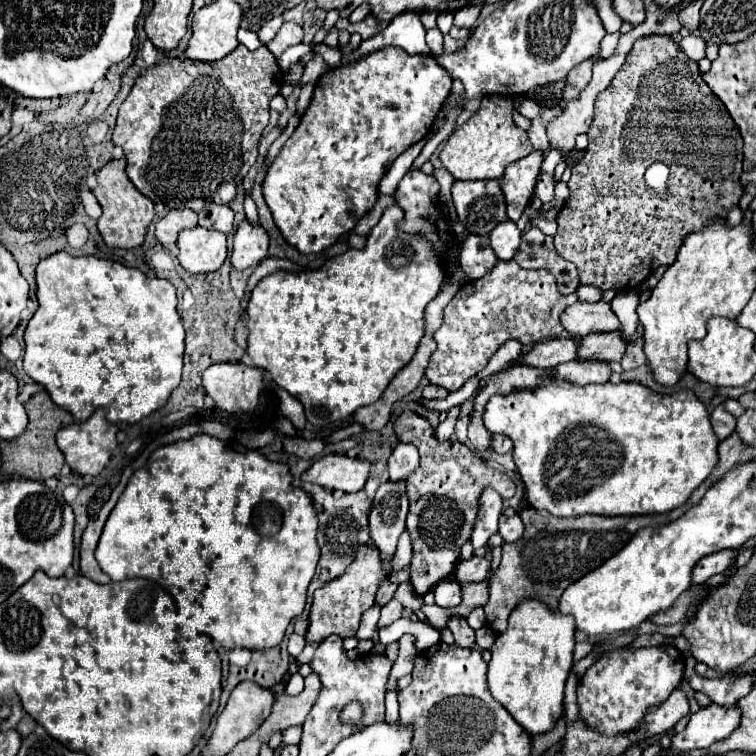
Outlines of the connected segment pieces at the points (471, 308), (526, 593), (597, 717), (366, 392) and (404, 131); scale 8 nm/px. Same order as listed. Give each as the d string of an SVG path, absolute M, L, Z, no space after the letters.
M497 260L489 274L465 284L445 306L443 324L435 332L437 350L429 358L425 376L431 384L455 392L483 370L507 340L519 340L527 346L557 338L563 332L559 316L575 302L577 294L563 296L547 270L525 270L513 260Z
M527 508L519 512L519 516L525 524L525 534L513 544L503 544L501 564L493 572L489 586L491 598L485 606L485 614L487 626L493 632L505 630L509 614L523 598L539 598L547 606L557 608L559 598L569 584L577 582L587 572L599 568L631 538L631 532L627 530L627 516L609 518L585 514L575 518L555 518L553 514L547 514L547 510L535 508Z
M667 644L667 646L655 646L655 648L639 648L635 652L631 650L611 650L605 656L601 656L599 660L595 660L595 664L585 672L585 676L579 682L577 688L577 700L579 700L579 708L581 708L581 716L585 718L587 726L599 734L605 736L617 736L623 732L629 732L633 728L637 728L643 720L643 716L647 714L649 708L663 704L669 694L681 684L683 678L683 668L685 668L685 658L683 654Z
M389 206L377 226L371 228L363 250L351 248L315 270L277 270L265 276L249 296L245 308L249 330L247 354L257 368L271 374L277 386L303 404L307 422L317 428L377 402L393 376L411 362L425 334L425 306L441 290L443 270L433 258L431 244L423 242L423 236L415 238L397 230L401 218L401 208Z
M395 46L371 52L353 64L327 70L315 84L313 100L299 126L275 156L263 180L263 196L283 238L301 254L317 254L335 244L375 206L377 186L389 164L409 146L425 138L451 92L451 76L431 54L409 56Z

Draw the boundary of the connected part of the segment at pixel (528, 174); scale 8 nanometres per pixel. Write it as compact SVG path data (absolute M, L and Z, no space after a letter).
M533 150L529 156L509 164L503 174L501 186L503 186L505 204L507 204L507 216L513 222L521 218L523 210L527 208L533 196L535 182L541 172L541 160L543 160L543 152Z

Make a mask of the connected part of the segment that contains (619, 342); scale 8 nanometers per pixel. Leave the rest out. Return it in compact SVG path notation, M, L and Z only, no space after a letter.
M621 330L619 332L599 332L599 334L589 334L579 342L577 358L583 360L621 360L627 348L627 340L623 338Z

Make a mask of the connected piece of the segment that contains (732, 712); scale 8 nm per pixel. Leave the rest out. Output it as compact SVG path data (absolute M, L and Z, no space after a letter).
M711 704L707 708L701 708L697 714L691 714L689 724L683 732L679 732L671 748L675 752L693 750L693 748L709 748L711 744L727 738L737 726L739 726L739 706L719 706Z

